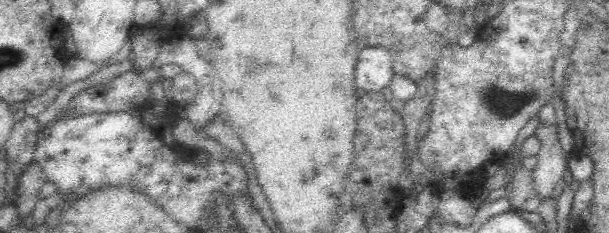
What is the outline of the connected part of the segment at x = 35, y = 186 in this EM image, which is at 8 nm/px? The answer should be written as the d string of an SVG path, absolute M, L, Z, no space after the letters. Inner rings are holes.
M35 161L28 163L27 170L20 175L18 183L19 202L17 212L19 216L30 216L38 202L41 187L48 182L42 167Z

